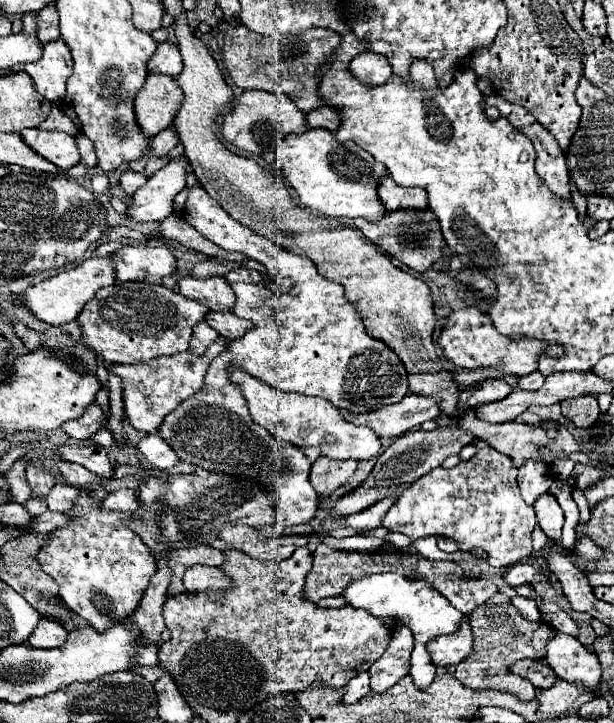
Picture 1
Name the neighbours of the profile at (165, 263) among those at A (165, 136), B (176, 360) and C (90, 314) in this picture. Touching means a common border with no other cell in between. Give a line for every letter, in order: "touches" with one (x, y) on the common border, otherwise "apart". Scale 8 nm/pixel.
A: apart
B: apart
C: touches (138, 280)

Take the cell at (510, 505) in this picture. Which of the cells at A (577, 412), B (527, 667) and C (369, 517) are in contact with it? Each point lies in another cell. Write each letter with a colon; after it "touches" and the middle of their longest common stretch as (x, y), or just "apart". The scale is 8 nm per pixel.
A: apart
B: apart
C: touches (387, 512)

